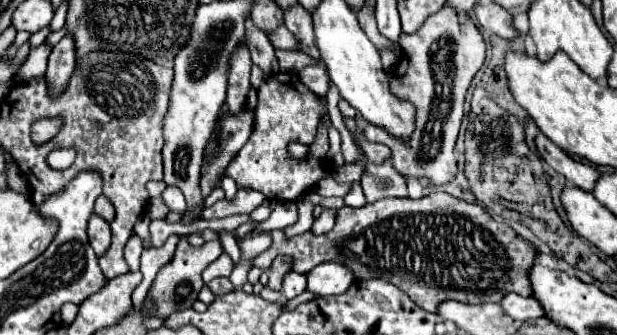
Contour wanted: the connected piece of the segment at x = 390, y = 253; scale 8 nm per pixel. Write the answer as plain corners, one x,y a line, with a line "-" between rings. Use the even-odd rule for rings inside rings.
430,193
422,199
382,199
374,205
364,205
360,209
342,207
336,213
336,225
326,235
312,235
310,231
286,239
282,231
270,231
272,247
254,259
254,265
260,269
268,269
270,261
282,253
294,257
294,271
308,273
320,263
338,261
354,271
356,279
386,279
394,283
398,289
408,293
408,297
422,309
430,313
438,313
438,305
442,301
462,301
468,305
478,303
498,303
506,293
518,293
522,297
532,297
530,285
530,269
536,259
536,245
524,241
512,227
506,223
498,223
490,217
486,209
476,203
466,203
448,193

